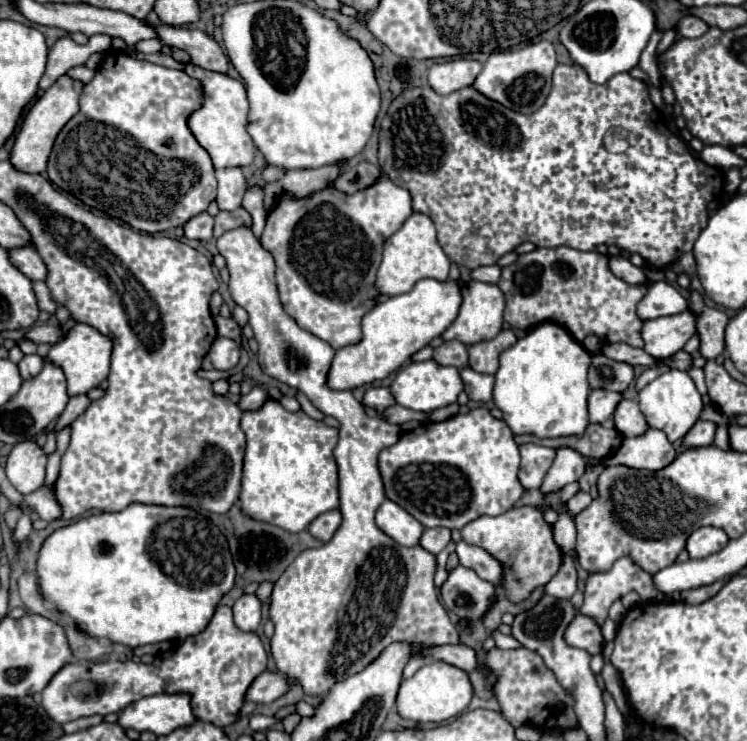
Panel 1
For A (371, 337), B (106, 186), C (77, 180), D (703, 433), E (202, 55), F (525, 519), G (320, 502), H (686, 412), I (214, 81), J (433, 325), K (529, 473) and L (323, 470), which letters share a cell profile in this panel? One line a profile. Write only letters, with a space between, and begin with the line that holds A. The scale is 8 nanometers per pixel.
A J
B C
D
E
F
G L
H
I
K

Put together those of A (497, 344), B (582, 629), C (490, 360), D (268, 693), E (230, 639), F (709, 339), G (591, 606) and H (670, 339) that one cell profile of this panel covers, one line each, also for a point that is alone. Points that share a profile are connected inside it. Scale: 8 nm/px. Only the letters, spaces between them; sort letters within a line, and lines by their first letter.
A C
B
D
E
F
G
H

